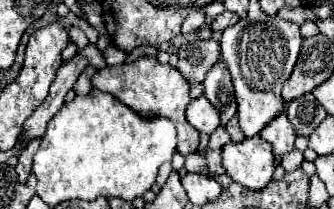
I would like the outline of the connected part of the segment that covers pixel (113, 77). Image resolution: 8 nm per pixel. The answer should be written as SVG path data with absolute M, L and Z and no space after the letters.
M140 56L136 62L120 64L120 66L106 66L102 70L98 70L92 78L92 86L96 86L98 90L104 90L104 92L110 92L120 102L124 102L126 106L136 110L136 114L140 114L142 118L164 116L164 118L172 120L178 130L178 154L188 156L198 150L200 132L196 128L192 128L188 124L188 120L184 118L184 112L190 104L188 82L170 64L164 66L154 56Z

